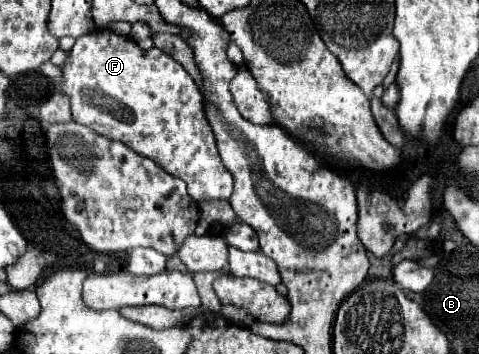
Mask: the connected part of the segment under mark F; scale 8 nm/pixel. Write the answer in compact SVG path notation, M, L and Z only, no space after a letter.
M100 29L76 39L62 71L64 93L70 97L76 123L106 127L94 131L128 145L154 159L170 175L184 179L194 201L230 199L234 179L216 151L212 129L204 117L202 95L178 61L158 47L146 51L124 35Z

